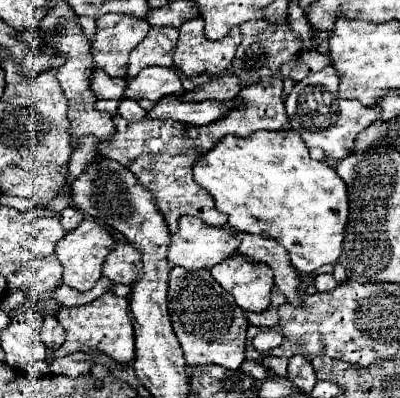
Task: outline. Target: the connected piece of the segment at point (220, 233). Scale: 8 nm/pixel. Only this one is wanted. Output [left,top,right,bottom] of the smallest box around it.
[167,216,239,270]

